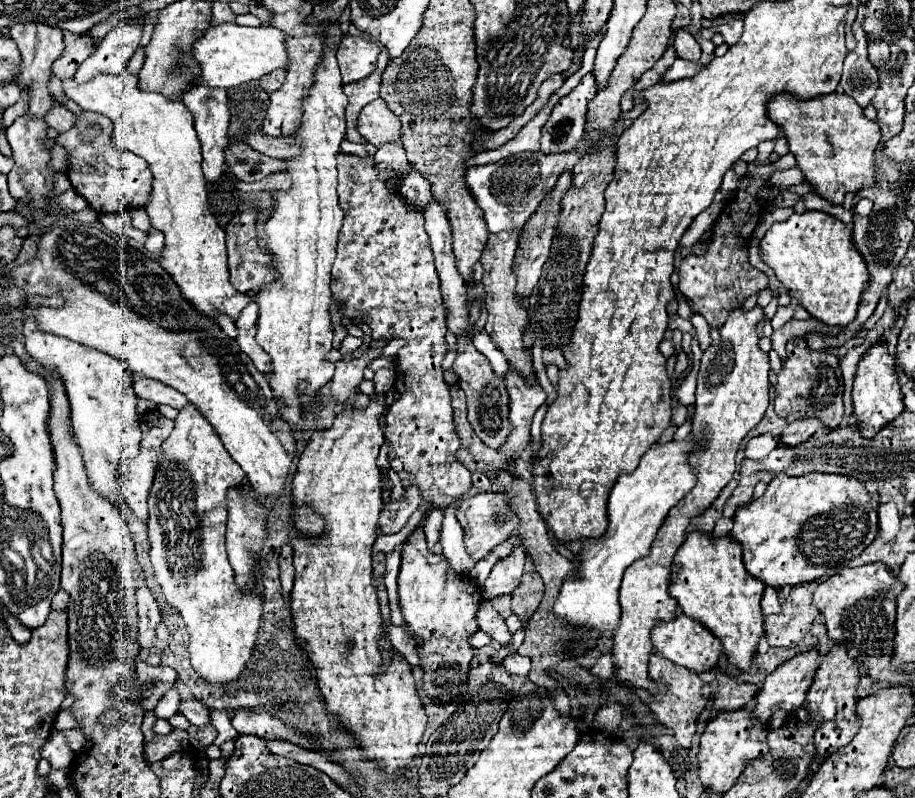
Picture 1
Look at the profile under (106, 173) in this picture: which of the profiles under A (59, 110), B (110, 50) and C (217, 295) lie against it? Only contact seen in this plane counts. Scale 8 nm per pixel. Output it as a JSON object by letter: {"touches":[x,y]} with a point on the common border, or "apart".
{"A":{"touches":[69,128]},"B":"apart","C":{"touches":[126,150]}}

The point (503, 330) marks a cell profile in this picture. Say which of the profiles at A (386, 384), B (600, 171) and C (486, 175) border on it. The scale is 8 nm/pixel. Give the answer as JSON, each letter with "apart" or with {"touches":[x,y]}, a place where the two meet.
{"A":"apart","B":{"touches":[528,317]},"C":{"touches":[506,231]}}

